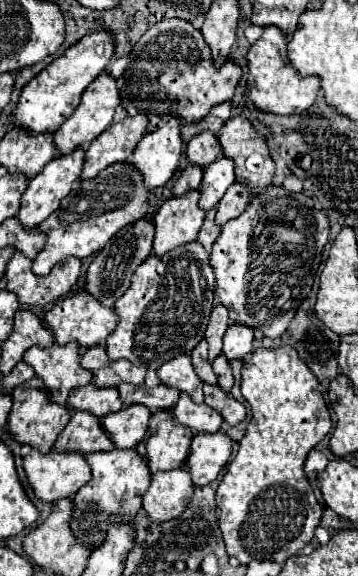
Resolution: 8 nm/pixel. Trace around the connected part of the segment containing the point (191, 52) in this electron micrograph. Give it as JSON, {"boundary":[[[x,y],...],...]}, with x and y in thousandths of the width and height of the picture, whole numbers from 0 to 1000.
{"boundary":[[[458,33],[458,36],[441,36],[436,43],[425,43],[397,61],[385,78],[369,85],[363,99],[369,99],[369,106],[363,106],[358,120],[330,137],[335,168],[341,168],[341,182],[358,193],[358,200],[374,200],[385,193],[413,200],[413,207],[419,207],[413,227],[430,227],[430,224],[464,217],[475,203],[508,203],[514,210],[559,210],[598,182],[615,182],[654,168],[659,148],[676,134],[676,116],[665,109],[654,109],[648,102],[626,106],[603,120],[592,95],[587,95],[587,78],[570,71],[570,61],[559,57],[559,50],[547,50],[520,33]]]}

